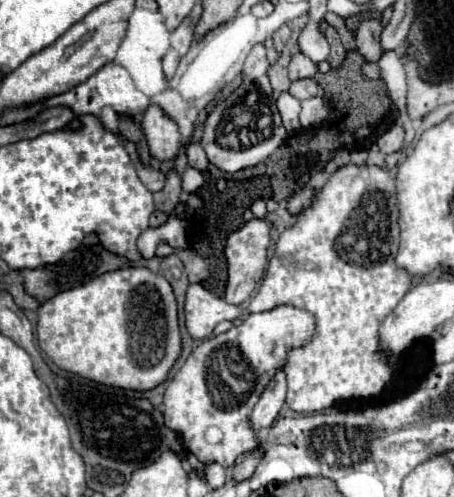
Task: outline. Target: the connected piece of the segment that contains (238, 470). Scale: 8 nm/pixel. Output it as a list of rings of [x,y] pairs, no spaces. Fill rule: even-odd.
[[[255,449],[253,453],[249,453],[249,455],[243,459],[243,463],[239,463],[239,465],[233,467],[233,477],[235,477],[235,481],[245,481],[245,479],[249,479],[263,457],[265,457],[265,453],[263,453],[261,449]]]

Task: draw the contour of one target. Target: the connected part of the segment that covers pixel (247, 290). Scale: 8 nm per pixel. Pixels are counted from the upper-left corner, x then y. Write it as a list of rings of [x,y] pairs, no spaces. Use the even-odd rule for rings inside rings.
[[[251,219],[247,221],[239,231],[231,233],[225,245],[225,257],[227,257],[227,289],[225,289],[225,301],[239,305],[245,299],[251,297],[255,291],[255,285],[261,281],[265,269],[267,269],[267,249],[271,243],[271,225],[265,219]]]

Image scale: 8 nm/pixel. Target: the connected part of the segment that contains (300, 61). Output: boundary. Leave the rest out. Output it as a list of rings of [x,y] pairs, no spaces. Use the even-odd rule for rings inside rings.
[[[303,53],[293,55],[293,59],[289,63],[289,79],[291,81],[315,77],[315,73],[317,73],[317,65],[309,57],[305,57]]]

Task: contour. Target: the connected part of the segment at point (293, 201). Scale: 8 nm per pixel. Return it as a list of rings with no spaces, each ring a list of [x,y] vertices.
[[[305,187],[305,189],[297,191],[297,193],[289,199],[287,209],[289,209],[291,215],[299,215],[299,213],[303,213],[305,209],[309,209],[309,205],[313,205],[315,199],[317,199],[317,189]]]

